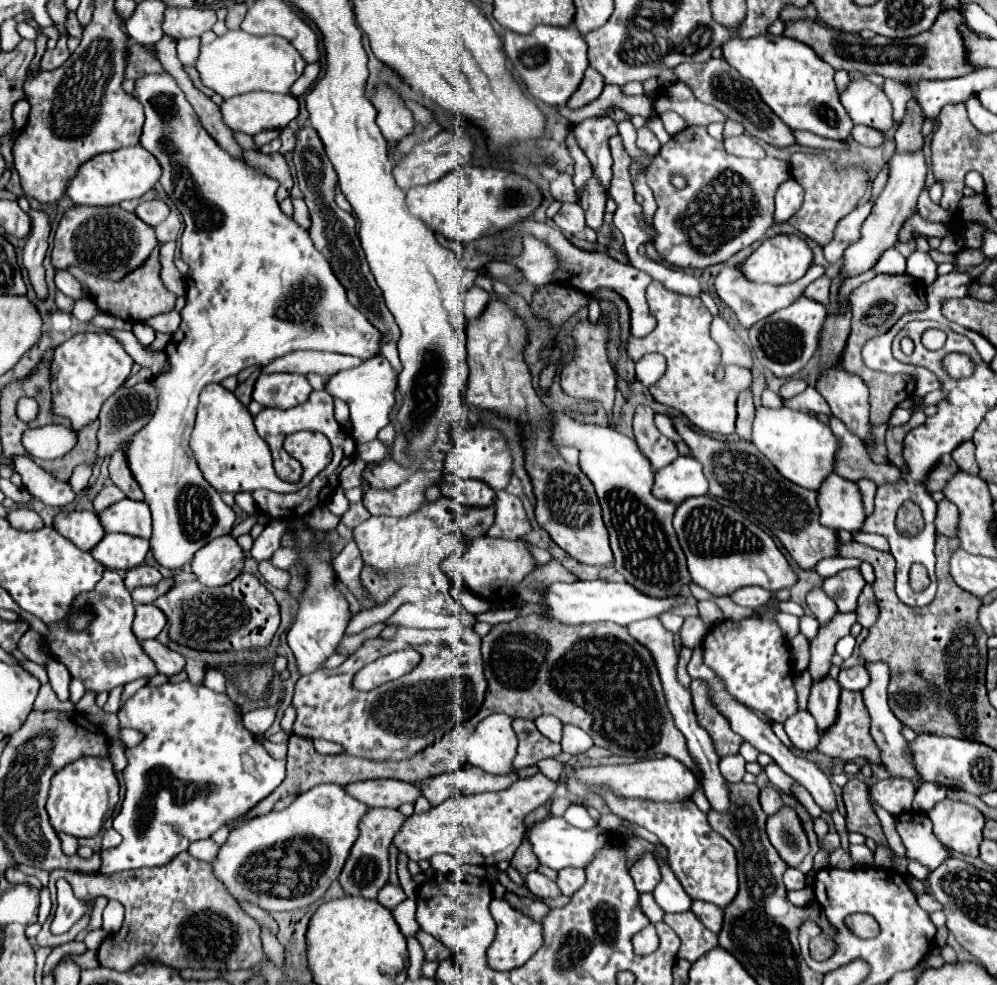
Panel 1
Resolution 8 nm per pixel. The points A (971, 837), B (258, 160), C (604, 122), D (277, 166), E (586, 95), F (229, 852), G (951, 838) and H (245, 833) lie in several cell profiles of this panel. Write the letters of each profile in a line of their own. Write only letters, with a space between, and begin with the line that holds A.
A G
B D
C
E
F H

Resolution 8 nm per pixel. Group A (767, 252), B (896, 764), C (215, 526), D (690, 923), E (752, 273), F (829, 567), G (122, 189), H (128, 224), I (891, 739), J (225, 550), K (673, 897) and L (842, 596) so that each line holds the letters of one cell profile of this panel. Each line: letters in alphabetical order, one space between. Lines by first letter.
A E
B I
C
D
F
G
H
J
K
L

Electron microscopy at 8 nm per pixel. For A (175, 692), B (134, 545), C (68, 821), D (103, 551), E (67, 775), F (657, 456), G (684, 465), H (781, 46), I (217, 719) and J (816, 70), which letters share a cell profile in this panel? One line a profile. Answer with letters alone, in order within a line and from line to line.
A I
B D
C E
F
G
H J

